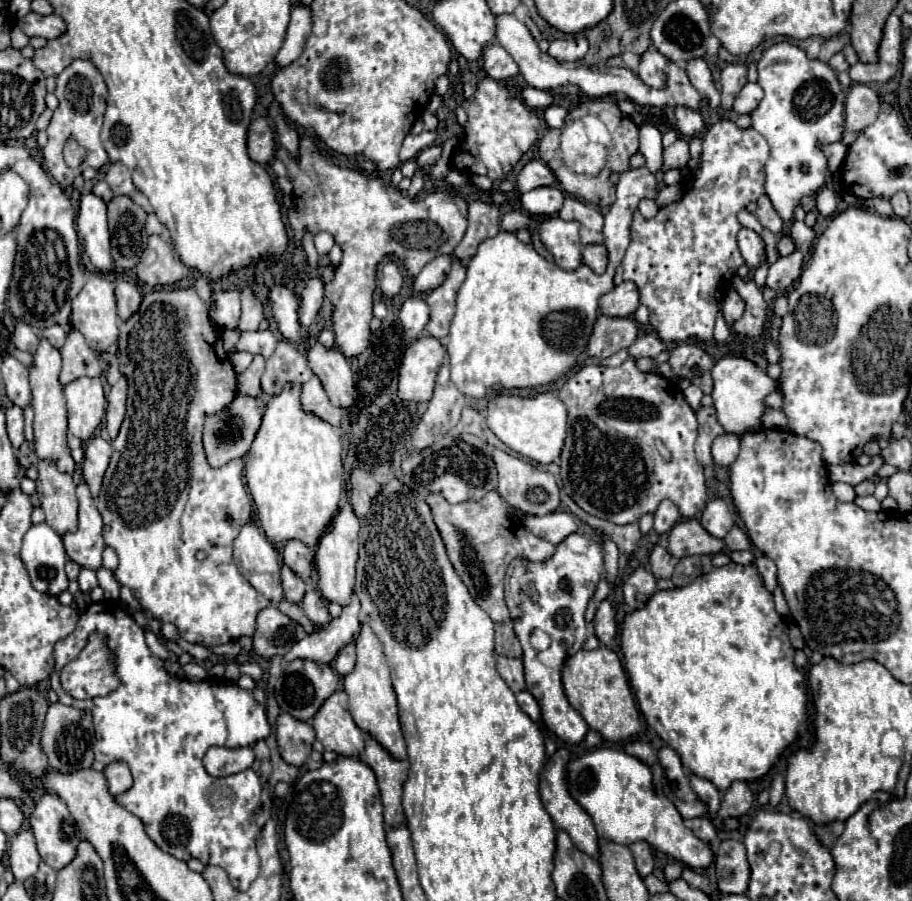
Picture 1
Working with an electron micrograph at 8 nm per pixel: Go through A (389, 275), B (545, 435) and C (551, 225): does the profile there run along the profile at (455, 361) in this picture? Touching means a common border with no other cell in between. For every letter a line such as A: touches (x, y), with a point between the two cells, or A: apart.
A: apart
B: touches (495, 393)
C: touches (564, 269)

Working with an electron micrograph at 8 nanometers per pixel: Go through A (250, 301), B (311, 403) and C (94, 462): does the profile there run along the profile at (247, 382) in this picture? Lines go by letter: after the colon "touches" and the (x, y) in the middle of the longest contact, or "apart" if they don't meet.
A: apart
B: apart
C: apart

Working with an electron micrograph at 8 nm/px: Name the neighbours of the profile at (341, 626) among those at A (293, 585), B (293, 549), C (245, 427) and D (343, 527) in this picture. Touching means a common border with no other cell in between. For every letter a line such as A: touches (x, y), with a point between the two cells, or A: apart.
A: apart
B: apart
C: apart
D: touches (350, 600)

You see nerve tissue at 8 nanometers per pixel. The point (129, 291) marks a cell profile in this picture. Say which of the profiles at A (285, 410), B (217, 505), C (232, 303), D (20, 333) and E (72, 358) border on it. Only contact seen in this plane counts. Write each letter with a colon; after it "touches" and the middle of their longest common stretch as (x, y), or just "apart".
A: apart
B: touches (137, 310)
C: apart
D: apart
E: apart

